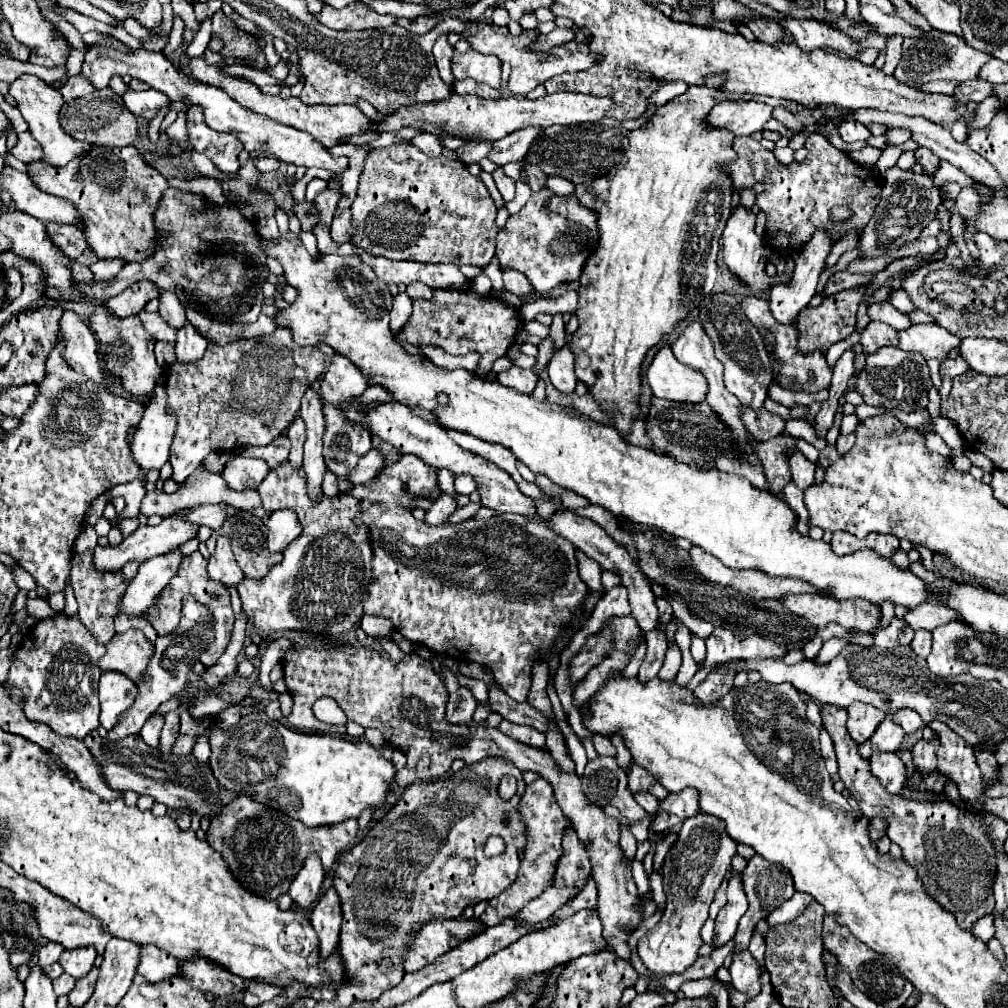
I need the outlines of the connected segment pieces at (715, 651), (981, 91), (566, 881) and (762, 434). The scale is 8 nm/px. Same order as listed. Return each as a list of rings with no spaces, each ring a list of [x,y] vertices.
[[[714,627],[712,634],[706,638],[706,648],[706,662],[687,684],[690,690],[694,690],[712,672],[712,666],[720,666],[738,658],[776,658],[786,654],[786,648],[776,646],[772,640],[756,634],[740,638],[738,634],[720,627]]]
[[[974,78],[974,80],[968,80],[964,84],[958,86],[958,90],[954,92],[956,100],[960,102],[982,102],[986,96],[990,96],[994,90],[994,86],[988,82],[988,80],[982,80],[982,78]]]
[[[568,822],[562,838],[562,848],[564,854],[558,860],[556,872],[554,872],[554,886],[564,888],[564,886],[576,886],[580,878],[588,878],[590,874],[590,858],[588,858],[588,846],[578,838],[572,822]]]
[[[740,406],[740,416],[744,418],[746,430],[758,440],[768,440],[784,432],[786,422],[776,414],[770,414],[766,408],[752,410],[748,406]]]

